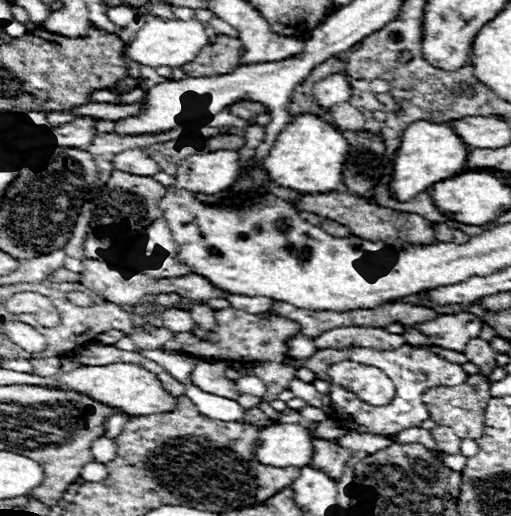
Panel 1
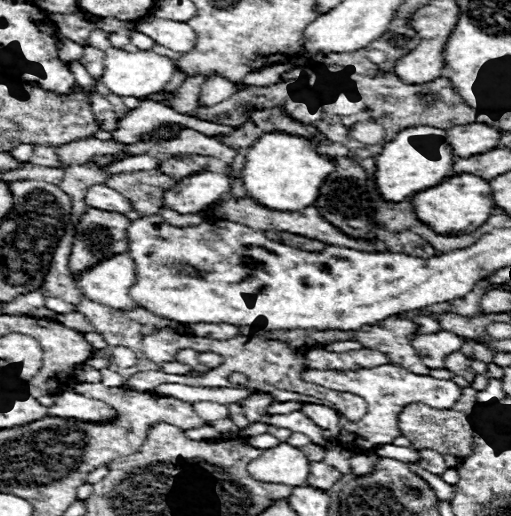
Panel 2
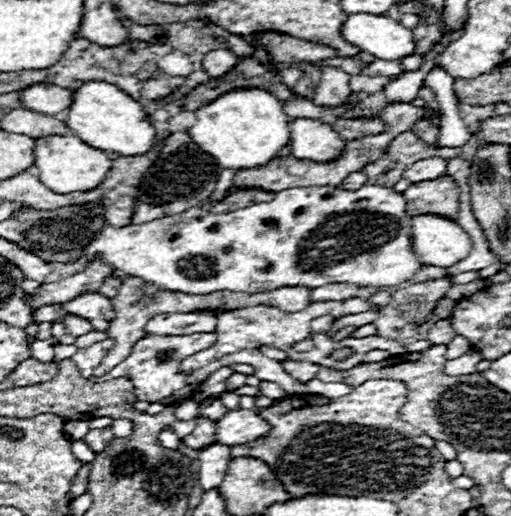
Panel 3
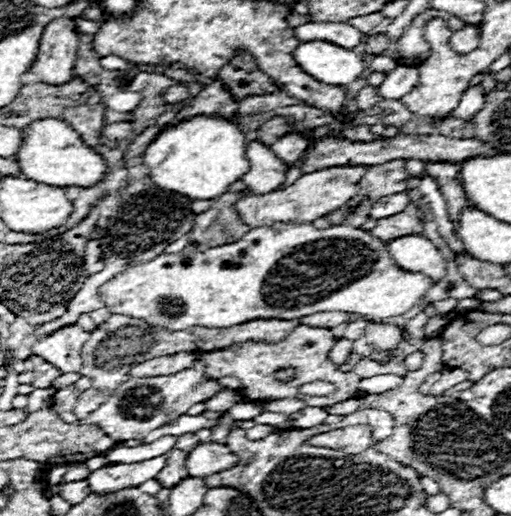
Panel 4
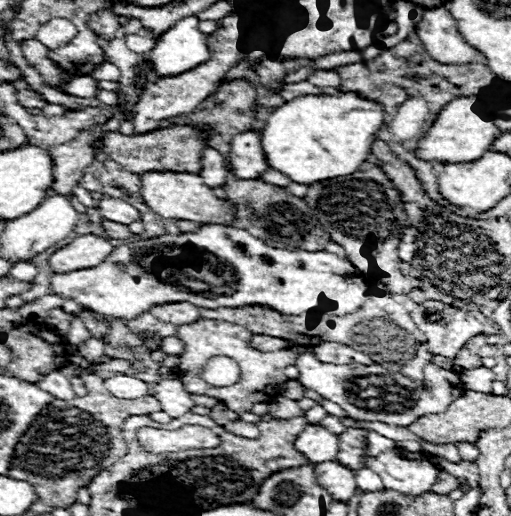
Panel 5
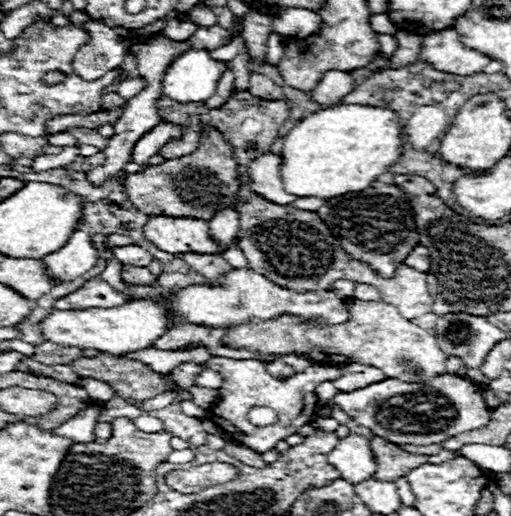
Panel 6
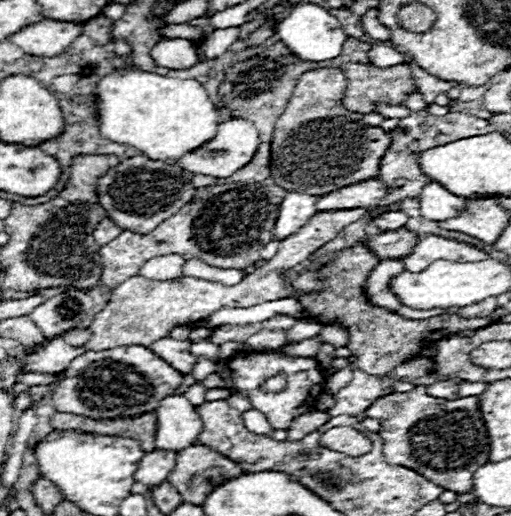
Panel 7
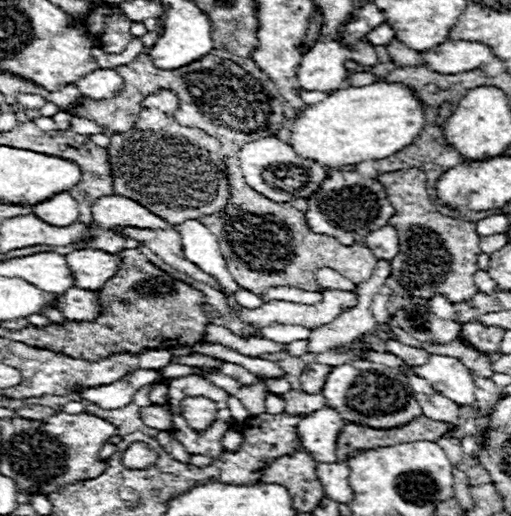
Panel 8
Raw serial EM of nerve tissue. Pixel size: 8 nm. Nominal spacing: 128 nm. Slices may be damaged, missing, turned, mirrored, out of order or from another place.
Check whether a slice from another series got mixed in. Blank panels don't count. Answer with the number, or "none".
none

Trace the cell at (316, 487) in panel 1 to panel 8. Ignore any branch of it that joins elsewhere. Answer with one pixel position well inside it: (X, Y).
(334, 478)

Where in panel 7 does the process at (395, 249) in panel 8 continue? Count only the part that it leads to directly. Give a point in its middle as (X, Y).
(105, 231)

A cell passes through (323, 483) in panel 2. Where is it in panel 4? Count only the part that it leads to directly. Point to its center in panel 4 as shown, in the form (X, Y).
(174, 472)

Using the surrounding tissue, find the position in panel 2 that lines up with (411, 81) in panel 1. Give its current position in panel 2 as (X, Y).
(377, 101)

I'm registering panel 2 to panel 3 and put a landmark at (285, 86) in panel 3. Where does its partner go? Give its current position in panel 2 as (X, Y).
(248, 119)

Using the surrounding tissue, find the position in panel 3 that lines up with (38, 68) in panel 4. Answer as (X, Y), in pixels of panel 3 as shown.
(76, 21)

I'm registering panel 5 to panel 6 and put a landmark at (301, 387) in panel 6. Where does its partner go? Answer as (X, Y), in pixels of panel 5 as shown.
(278, 359)

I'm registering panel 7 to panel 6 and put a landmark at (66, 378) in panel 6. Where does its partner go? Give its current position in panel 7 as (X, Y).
(466, 332)

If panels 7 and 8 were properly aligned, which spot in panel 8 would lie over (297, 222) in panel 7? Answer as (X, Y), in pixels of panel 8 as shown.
(193, 241)

